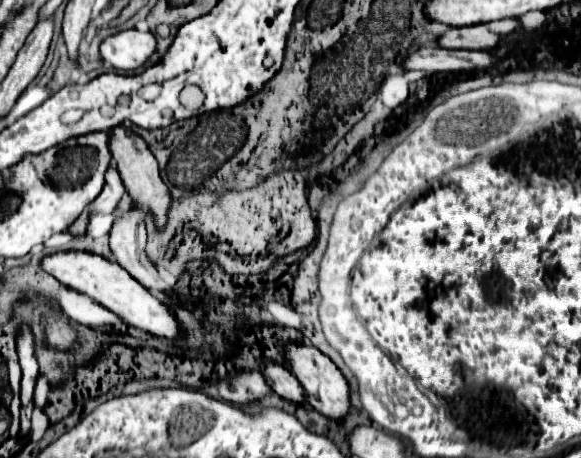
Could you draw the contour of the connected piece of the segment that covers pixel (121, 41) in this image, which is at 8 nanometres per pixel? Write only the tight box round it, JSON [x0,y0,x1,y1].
[99,30,155,70]

